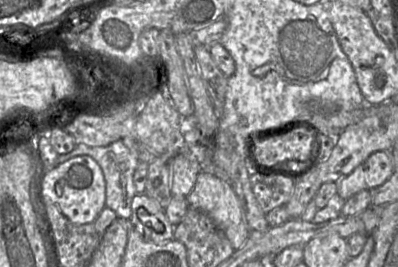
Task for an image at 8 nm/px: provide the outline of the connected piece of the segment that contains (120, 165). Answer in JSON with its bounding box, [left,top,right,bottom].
[56,140,139,220]

